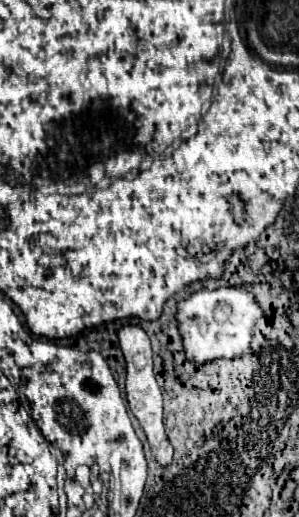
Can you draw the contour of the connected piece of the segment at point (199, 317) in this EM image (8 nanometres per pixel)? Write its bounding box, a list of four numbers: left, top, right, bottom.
[176,284,264,364]

